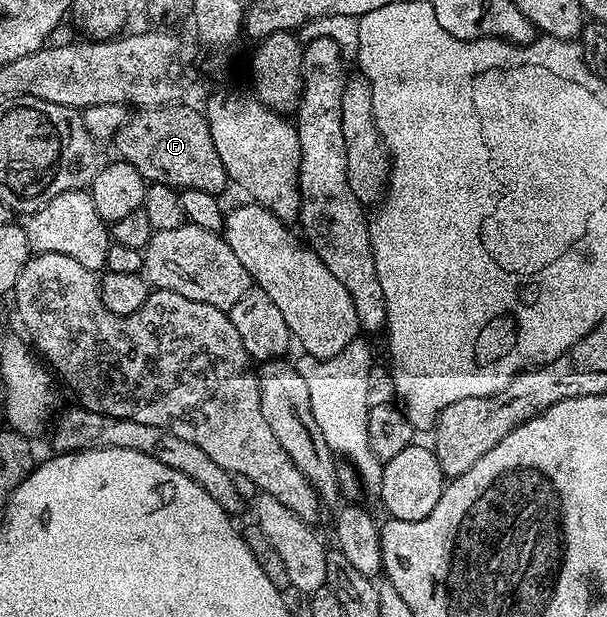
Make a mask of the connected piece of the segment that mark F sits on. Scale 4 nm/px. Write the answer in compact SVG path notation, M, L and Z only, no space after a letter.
M183 104L148 106L138 108L127 117L126 123L115 132L112 146L118 149L117 157L132 164L147 183L159 182L179 191L195 190L221 195L228 186L224 164L220 164L220 152L212 144L212 132L201 109L193 110Z

